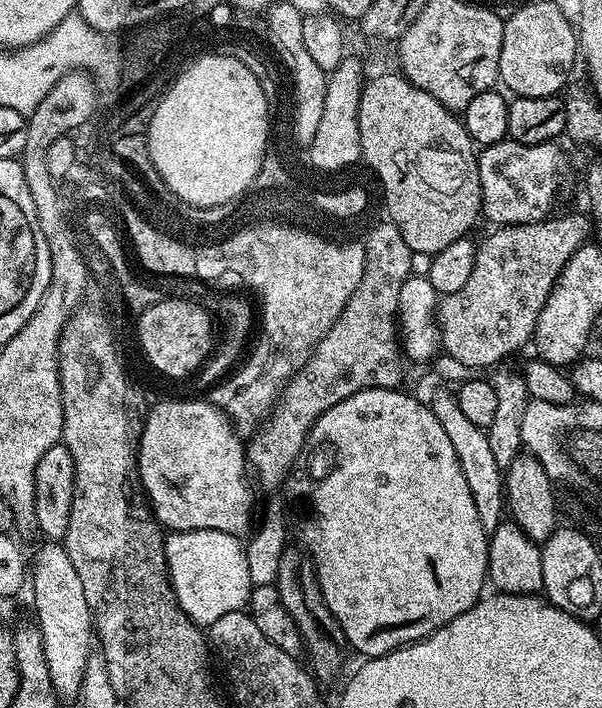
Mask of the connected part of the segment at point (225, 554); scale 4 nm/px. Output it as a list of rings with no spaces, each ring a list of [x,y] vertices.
[[[195,528],[189,532],[169,531],[164,537],[164,553],[168,563],[168,576],[172,580],[172,589],[180,609],[196,624],[201,626],[213,624],[218,622],[218,618],[222,618],[222,614],[239,612],[247,605],[254,585],[247,570],[245,545],[237,537],[222,530],[205,528]]]

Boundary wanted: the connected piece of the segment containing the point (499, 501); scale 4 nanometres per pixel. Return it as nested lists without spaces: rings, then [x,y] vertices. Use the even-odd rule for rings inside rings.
[[[437,391],[432,399],[431,410],[442,422],[442,430],[446,430],[446,438],[454,445],[454,454],[458,454],[458,466],[462,466],[462,475],[466,477],[466,486],[470,486],[470,494],[474,494],[474,506],[478,510],[478,518],[482,518],[485,532],[491,534],[506,516],[506,495],[504,490],[505,473],[498,466],[494,454],[490,451],[488,433],[483,428],[474,426],[458,408],[458,402],[451,391]]]

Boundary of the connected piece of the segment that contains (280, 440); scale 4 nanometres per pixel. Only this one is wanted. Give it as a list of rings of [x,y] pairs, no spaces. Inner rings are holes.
[[[377,223],[363,241],[364,273],[362,282],[358,282],[358,290],[350,294],[344,312],[332,323],[328,333],[320,339],[320,343],[312,352],[312,357],[292,375],[291,380],[285,383],[278,397],[278,410],[273,411],[267,421],[255,429],[256,437],[247,441],[246,456],[256,456],[256,448],[260,448],[260,456],[280,456],[280,460],[284,460],[284,464],[280,464],[280,476],[276,476],[276,480],[282,484],[289,479],[290,473],[296,467],[308,431],[312,429],[319,416],[330,410],[330,406],[338,406],[338,402],[367,388],[399,389],[403,385],[400,383],[404,380],[405,361],[402,359],[402,349],[398,343],[398,324],[394,317],[399,310],[398,296],[402,284],[412,275],[412,251],[410,246],[406,246],[406,238],[402,238],[402,234],[392,223],[383,223],[380,225]]]

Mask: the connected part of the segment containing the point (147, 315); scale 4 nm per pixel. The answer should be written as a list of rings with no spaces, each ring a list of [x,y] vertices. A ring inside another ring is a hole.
[[[164,298],[157,299],[155,304],[139,313],[138,331],[141,338],[144,340],[144,346],[148,349],[148,355],[152,356],[156,364],[163,368],[164,378],[174,378],[174,376],[188,376],[191,377],[204,364],[209,357],[214,347],[214,337],[212,338],[212,326],[214,330],[214,320],[204,308],[199,308],[196,304],[191,304],[191,299],[188,298]]]

